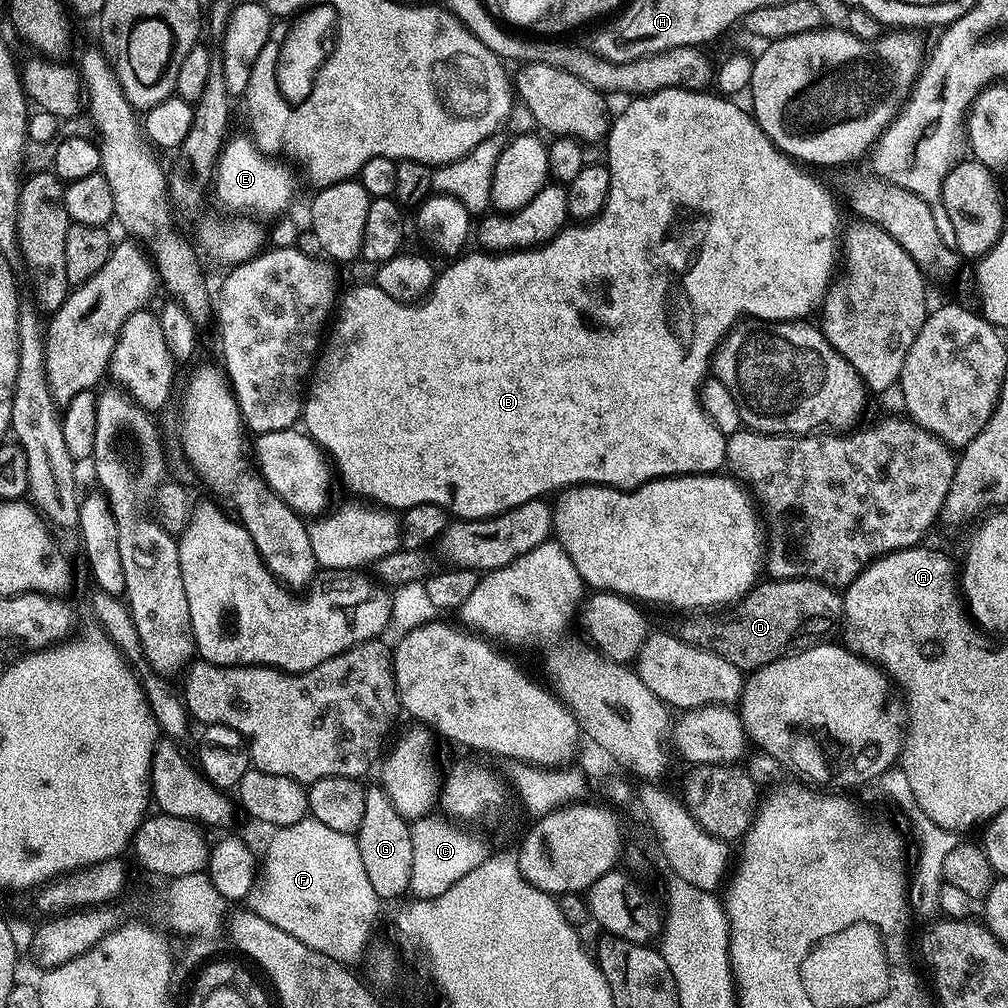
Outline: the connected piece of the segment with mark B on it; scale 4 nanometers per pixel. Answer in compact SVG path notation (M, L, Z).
M667 88L667 89L666 89L666 90L658 90L658 91L657 91L657 92L653 92L653 93L652 93L652 95L651 95L651 96L638 96L638 97L635 97L635 98L632 98L632 99L629 99L629 100L628 100L628 101L627 101L627 102L628 102L628 103L629 103L629 104L628 104L628 105L626 105L626 106L625 106L625 108L624 108L624 109L622 109L622 110L621 110L621 112L620 112L620 113L618 113L618 114L617 114L617 116L616 116L616 113L615 113L615 116L614 116L614 119L613 119L613 120L612 120L612 121L611 121L611 124L610 124L610 127L609 127L609 130L608 130L608 134L607 134L607 137L606 137L606 145L607 145L607 144L608 144L608 157L606 157L606 163L607 163L607 166L608 166L608 173L609 173L609 174L610 174L610 190L609 190L609 191L608 191L608 197L607 197L607 198L606 198L606 202L605 202L605 203L604 203L604 209L603 209L603 210L602 210L602 211L601 211L601 212L599 212L599 213L598 213L598 214L597 214L597 215L596 215L596 216L593 216L593 217L592 217L592 219L591 219L591 220L589 220L589 221L587 221L587 222L580 222L580 223L577 223L577 224L576 224L576 225L575 225L575 226L576 226L576 227L577 227L577 228L572 228L572 227L573 227L573 226L566 226L566 227L564 227L564 229L563 229L563 230L562 230L562 231L560 231L560 233L558 233L558 234L557 234L557 235L556 235L556 236L555 236L555 238L553 238L553 240L549 240L549 241L548 241L548 243L547 243L547 244L542 244L542 245L540 245L540 247L538 247L538 248L530 248L530 249L527 249L527 250L521 250L521 251L518 251L518 252L506 252L506 253L503 253L503 254L485 254L485 253L484 253L484 252L483 252L483 251L480 251L480 250L476 250L476 253L474 253L474 254L473 254L473 256L468 256L468 255L469 255L469 254L464 254L464 255L461 255L461 256L460 256L460 257L459 257L459 258L456 258L456 259L453 259L453 260L452 260L452 261L451 261L451 263L449 263L449 264L452 264L452 265L450 265L450 266L449 266L449 268L448 268L448 269L446 269L446 270L445 270L445 272L444 272L444 269L443 269L443 271L441 271L441 272L440 272L440 273L439 273L439 275L437 275L437 278L436 278L436 282L435 282L435 284L433 284L433 286L432 286L432 290L431 290L431 292L429 292L429 293L428 293L428 295L427 295L427 297L426 297L426 299L425 299L425 300L424 300L424 301L423 301L423 302L417 302L417 303L414 303L414 304L403 304L403 303L402 303L402 302L398 302L398 301L397 301L397 300L395 300L395 299L394 299L394 298L390 298L390 294L386 294L386 293L385 293L385 292L383 292L383 290L382 290L382 289L381 289L381 288L377 288L377 287L376 287L376 285L375 285L375 283L372 283L372 282L368 282L368 284L360 284L360 285L358 285L358 286L357 286L357 288L352 288L352 289L350 289L350 290L349 290L349 292L348 292L348 293L346 293L346 294L345 294L345 296L344 296L344 293L343 293L343 295L341 295L341 296L340 296L340 297L339 297L339 300L338 300L338 311L337 311L337 312L336 312L336 313L335 313L335 316L334 316L334 319L333 319L333 320L332 320L332 321L331 321L331 324L330 324L330 331L329 331L329 332L328 332L328 333L327 333L327 336L326 336L326 346L324 346L324 347L321 347L321 349L320 349L320 351L319 351L319 353L318 353L318 359L317 359L317 361L316 361L316 363L315 363L315 365L314 365L314 367L313 367L313 369L312 369L312 375L311 375L311 377L310 377L310 383L309 383L309 384L308 384L308 385L307 385L307 388L306 388L306 399L305 399L305 402L304 402L304 410L303 410L303 413L302 413L302 428L303 428L303 431L305 431L305 432L307 432L307 433L308 433L308 435L309 435L309 436L311 436L311 437L312 437L312 439L313 439L313 440L315 440L315 441L316 441L316 443L317 443L317 444L319 444L319 445L320 445L320 447L321 447L321 448L323 448L323 449L325 449L325 450L326 450L326 452L327 452L327 455L328 455L328 456L329 456L329 457L330 457L330 460L331 460L331 463L332 463L332 464L333 464L333 465L334 465L334 468L335 468L335 471L336 471L336 472L337 472L337 473L338 473L338 476L339 476L339 479L340 479L340 476L341 476L341 478L342 478L342 479L344 479L344 480L345 480L345 482L346 482L346 483L348 483L348 484L349 484L349 486L350 486L350 487L352 487L352 488L353 488L353 490L354 490L354 491L356 491L356 492L357 492L357 494L358 494L358 495L360 495L360 496L357 496L357 497L360 497L360 498L367 498L367 499L368 499L368 500L369 500L369 501L372 501L372 502L375 502L375 503L376 503L376 504L377 504L377 505L380 505L380 506L383 506L383 507L385 507L385 508L387 508L387 509L389 509L389 510L403 510L403 509L405 509L405 508L409 508L409 507L410 507L410 506L422 506L422 505L423 505L423 504L437 504L437 505L438 505L438 506L442 506L442 507L443 507L443 508L445 508L445 510L446 510L446 511L447 511L447 512L448 512L448 513L450 513L450 514L451 514L451 515L452 515L452 516L453 516L453 517L455 517L455 519L458 519L458 520L481 520L481 519L482 519L482 518L490 518L490 517L491 517L491 516L497 516L497 515L498 515L498 514L502 514L502 513L503 513L503 512L505 512L505 511L506 511L506 510L510 510L510 509L511 509L511 508L513 508L513 507L514 507L514 506L522 506L522 502L530 502L530 501L531 501L531 500L538 500L538 499L541 499L541 498L544 498L544 497L547 497L547 496L548 496L548 495L549 495L549 494L548 494L548 493L547 493L547 492L552 492L552 493L551 493L551 494L556 494L556 493L559 493L559 492L560 492L560 491L561 491L561 490L563 490L563 489L566 489L566 488L571 488L571 487L573 487L573 486L575 486L575 485L578 485L578 484L605 484L605 486L607 486L607 487L608 487L608 488L623 488L623 489L625 489L625 490L631 490L631 489L633 489L633 488L638 488L638 487L640 487L640 485L642 485L642 484L648 484L648 483L650 483L650 482L651 482L651 481L652 481L652 480L662 480L662 479L664 479L664 477L666 477L666 476L695 476L695 475L697 475L697 474L716 474L716 473L719 473L719 472L720 472L720 471L721 471L721 469L723 469L723 468L724 468L724 467L725 467L725 463L724 463L724 459L725 459L725 458L726 458L726 442L727 442L727 441L728 441L728 437L726 437L726 436L723 436L723 434L721 434L721 432L719 432L719 430L718 430L718 429L716 429L716 427L715 427L715 426L714 426L714 422L710 422L710 418L709 418L709 417L708 417L708 415L707 415L707 414L705 414L705 413L704 413L704 411L703 411L703 410L702 410L702 409L701 409L701 407L700 407L700 401L699 401L699 399L698 399L698 391L699 391L699 390L700 390L700 388L701 388L701 386L702 386L702 385L703 385L703 383L704 383L704 381L705 381L705 379L706 379L706 377L707 377L707 376L708 376L708 375L709 375L709 372L710 372L710 359L711 359L711 358L712 358L712 356L713 356L713 354L714 354L714 351L715 351L715 349L716 349L716 347L717 347L717 345L718 345L718 344L719 344L719 342L720 342L720 340L722 340L722 339L723 339L723 338L724 338L724 337L725 337L725 336L726 336L726 335L727 335L727 334L728 334L728 333L729 333L729 332L730 332L730 331L731 331L731 328L732 328L732 325L733 325L733 324L734 324L734 323L735 323L735 322L736 322L736 321L739 321L739 320L740 320L740 319L741 319L741 318L751 318L751 319L753 319L753 320L790 320L790 321L794 321L794 320L804 320L804 319L805 319L805 318L808 318L808 317L811 317L811 316L808 316L808 315L810 315L810 314L811 314L811 312L812 312L812 311L814 311L814 310L815 310L815 308L816 308L816 311L817 311L817 309L819 309L819 308L820 308L820 307L821 307L821 304L822 304L822 301L823 301L823 299L824 299L824 297L825 297L825 295L826 295L826 293L827 293L827 290L828 290L828 286L829 286L829 283L830 283L830 281L831 281L831 280L832 280L832 279L833 279L833 276L834 276L834 268L833 268L833 272L832 272L832 262L833 262L833 260L834 260L834 248L835 248L835 246L836 246L836 249L837 249L837 246L838 246L838 240L837 240L837 236L838 236L838 228L837 228L837 232L836 232L836 204L835 204L835 202L834 202L834 201L832 201L832 196L831 196L831 194L830 194L830 193L828 193L828 192L827 192L827 190L826 190L826 189L824 189L824 188L823 188L823 186L822 186L822 185L820 185L820 184L819 184L819 182L818 182L818 181L816 181L816 180L815 180L815 178L814 178L814 177L812 177L812 176L811 176L811 174L810 174L810 173L808 173L808 172L803 172L803 170L804 170L804 171L808 171L808 170L805 170L805 169L804 169L804 168L803 168L803 167L801 167L801 165L800 165L800 164L799 164L799 163L797 163L797 161L795 161L795 160L793 160L793 159L792 159L792 157L790 157L790 156L788 156L788 155L787 155L787 154L785 154L785 153L784 153L784 152L782 152L782 151L780 151L780 149L779 149L779 148L776 148L776 147L775 147L775 146L774 146L774 145L773 145L773 144L772 144L772 140L771 140L771 138L770 138L770 137L769 137L769 136L768 136L768 135L766 135L766 134L765 134L765 133L764 133L764 132L763 132L763 130L761 130L761 129L760 129L760 127L758 127L758 126L757 126L757 124L756 124L756 118L755 118L755 116L753 116L753 115L752 115L752 113L751 113L751 111L748 111L748 110L745 110L745 109L744 109L744 112L743 112L743 110L742 110L742 109L740 109L740 108L739 108L739 106L738 106L738 105L736 105L736 104L735 104L735 102L734 102L734 101L732 101L732 100L735 100L735 99L732 99L732 98L725 98L725 97L724 97L724 96L723 96L723 95L720 95L720 94L715 94L715 95L716 95L716 96L711 96L711 94L710 94L710 93L711 93L711 91L708 91L708 90L705 90L705 91L703 91L703 92L694 92L694 91L691 91L691 90L689 90L689 89L686 89L686 88Z

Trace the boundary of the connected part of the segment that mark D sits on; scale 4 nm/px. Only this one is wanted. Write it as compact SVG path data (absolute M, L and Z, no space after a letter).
M771 578L757 583L735 604L723 610L700 610L688 614L680 624L678 635L690 646L708 648L714 654L726 658L726 662L734 662L734 666L745 674L758 671L770 662L780 660L783 656L798 652L802 648L812 647L814 642L825 639L832 624L839 625L844 619L844 597L837 589L817 580L773 580Z

